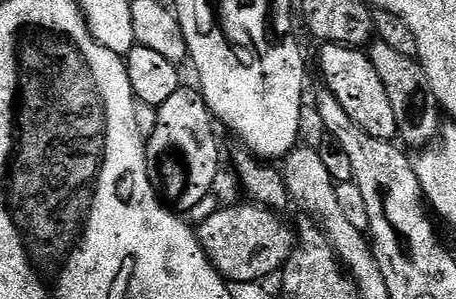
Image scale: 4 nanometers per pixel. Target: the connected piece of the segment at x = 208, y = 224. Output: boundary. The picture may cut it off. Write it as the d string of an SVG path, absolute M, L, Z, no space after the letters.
M244 204L245 206L225 206L222 205L213 215L207 216L196 227L195 233L197 243L203 248L207 260L226 282L260 282L264 283L265 278L269 278L278 273L284 267L285 261L293 254L295 245L295 234L284 222L282 215L276 210L269 210L267 207L254 204Z

